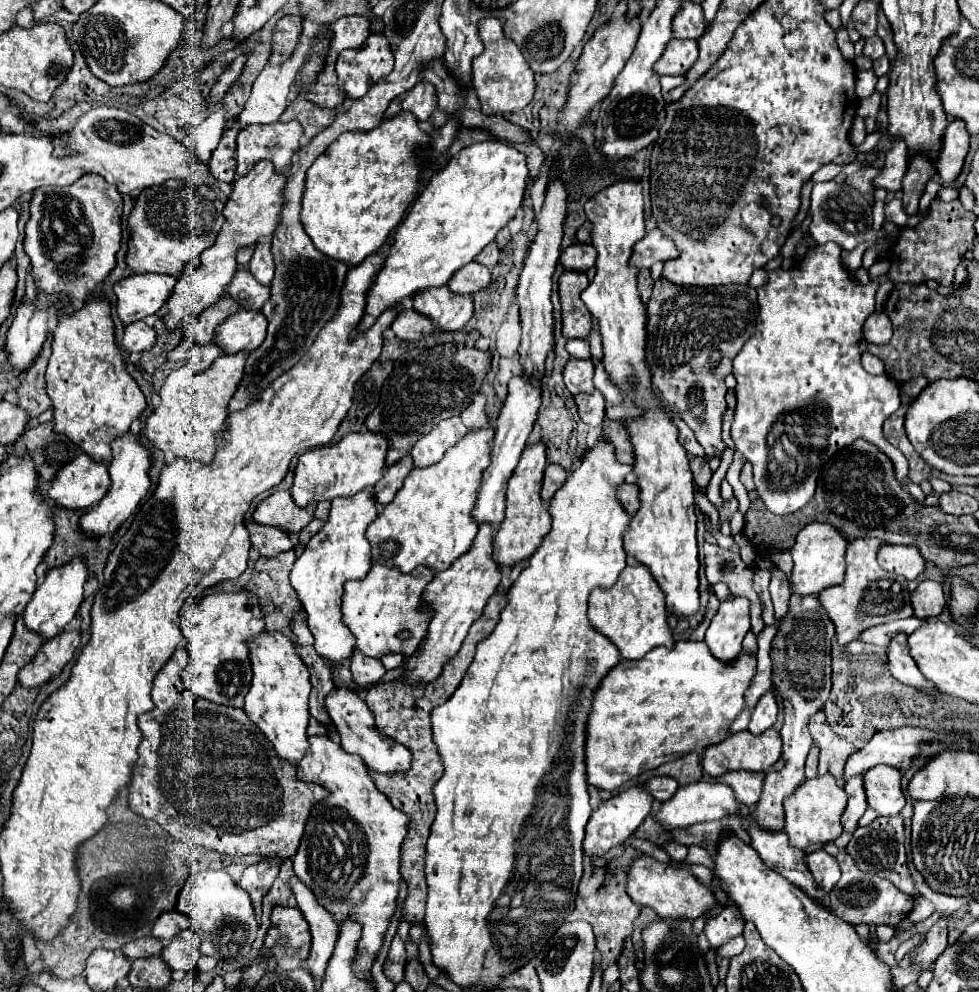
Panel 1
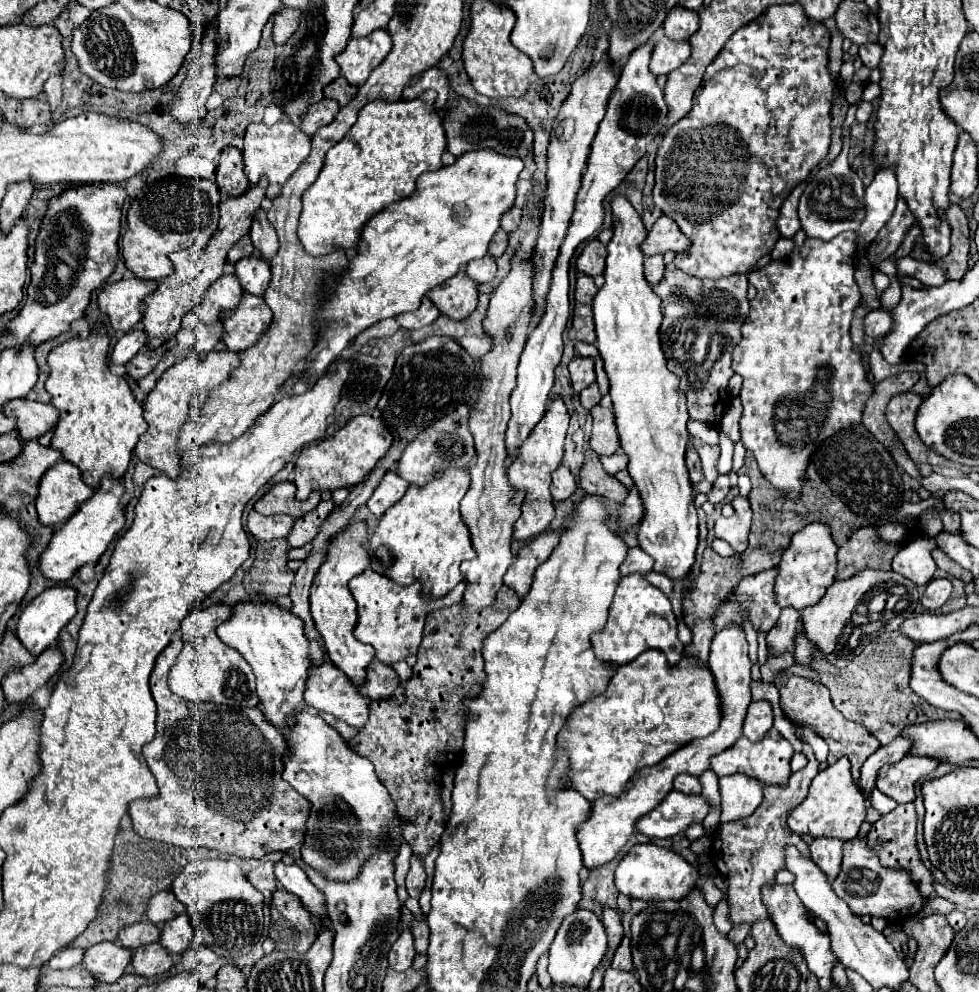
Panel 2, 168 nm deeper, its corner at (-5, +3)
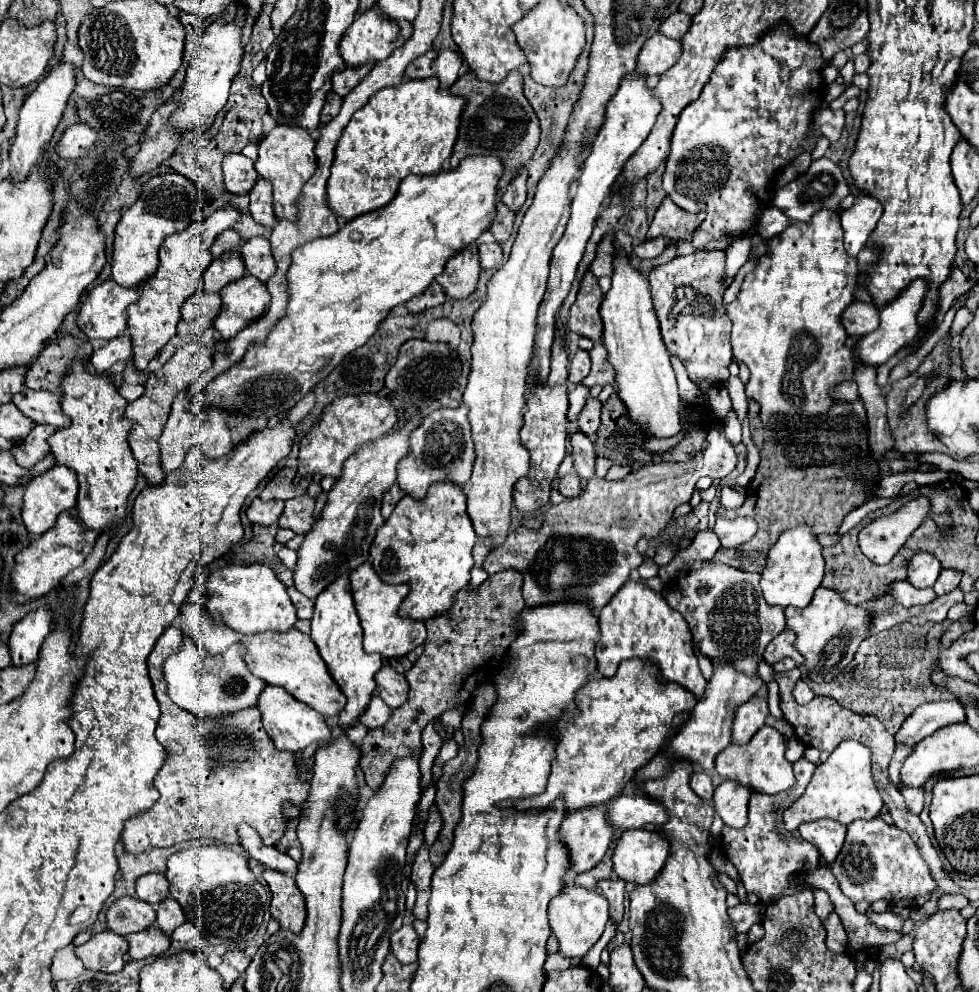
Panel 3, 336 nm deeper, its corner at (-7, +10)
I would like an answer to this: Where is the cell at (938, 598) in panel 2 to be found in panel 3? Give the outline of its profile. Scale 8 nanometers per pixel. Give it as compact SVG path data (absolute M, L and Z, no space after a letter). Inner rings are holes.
M942 570L932 588L938 596L942 596L942 594L948 594L950 590L958 588L958 584L960 584L960 574L956 570Z

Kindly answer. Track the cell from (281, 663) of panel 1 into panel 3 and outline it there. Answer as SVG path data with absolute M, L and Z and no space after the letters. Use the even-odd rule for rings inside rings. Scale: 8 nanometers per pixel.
M264 564L250 566L226 566L222 570L212 572L206 578L208 592L208 612L212 618L222 620L228 628L242 634L258 634L258 632L288 632L298 622L296 608L286 594L284 584L276 578L276 574Z

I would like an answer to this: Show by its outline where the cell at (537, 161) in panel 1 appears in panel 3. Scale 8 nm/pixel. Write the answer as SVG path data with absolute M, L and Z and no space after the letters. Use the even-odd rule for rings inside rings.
M514 70L506 76L504 82L490 84L490 82L480 82L472 72L466 72L450 88L450 94L466 100L464 112L460 116L458 140L454 144L450 158L452 168L458 166L458 162L464 156L470 154L496 154L506 164L498 188L506 188L506 184L510 184L516 172L524 168L526 162L532 158L540 140L540 122L522 94L522 74Z

